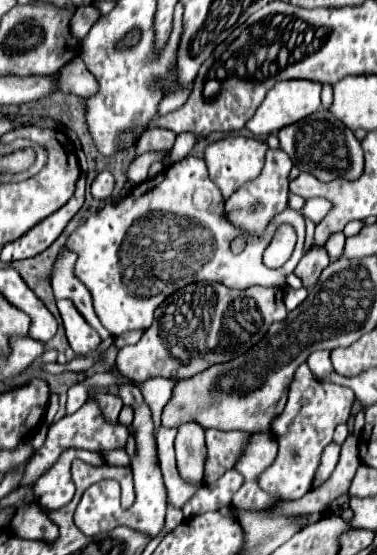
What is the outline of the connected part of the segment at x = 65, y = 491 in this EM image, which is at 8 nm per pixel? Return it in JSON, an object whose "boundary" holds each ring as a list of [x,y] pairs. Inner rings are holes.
{"boundary":[[[78,448],[64,450],[60,454],[58,462],[44,476],[40,476],[38,482],[34,484],[34,500],[42,508],[58,510],[74,498],[74,482],[70,478],[70,464],[74,458],[80,458],[94,466],[106,464],[102,460],[100,452],[86,452],[86,450],[78,450]]]}

